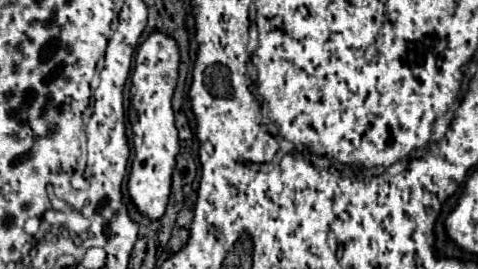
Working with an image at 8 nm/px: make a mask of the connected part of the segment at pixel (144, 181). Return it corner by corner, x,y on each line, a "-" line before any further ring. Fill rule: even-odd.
152,33
136,53
136,67
132,73
132,107
138,113
136,123
132,123
134,131
134,161
128,177
128,195
136,209
150,221
158,221
168,205
172,169
176,165
178,153
178,131
174,127
174,111
172,111
172,93
178,79
178,63
180,53
174,39

